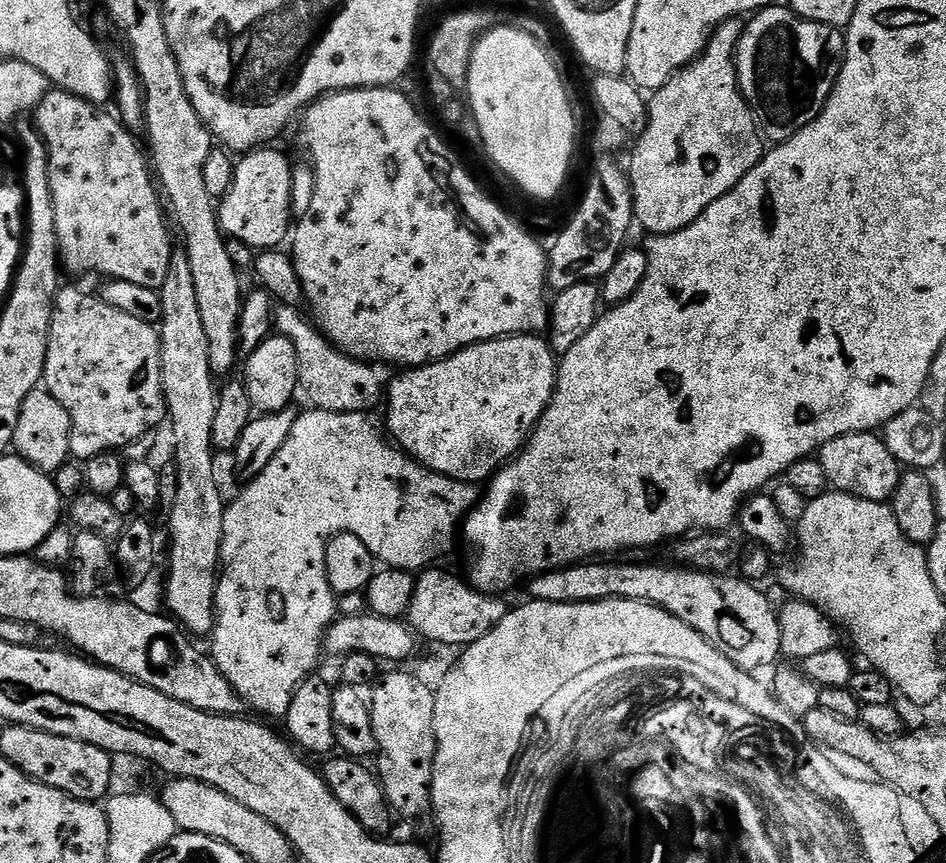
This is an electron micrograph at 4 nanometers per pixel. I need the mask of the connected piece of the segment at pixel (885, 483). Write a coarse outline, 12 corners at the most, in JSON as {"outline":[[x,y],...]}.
{"outline":[[855,432],[818,459],[838,492],[888,502],[902,465],[883,439]]}

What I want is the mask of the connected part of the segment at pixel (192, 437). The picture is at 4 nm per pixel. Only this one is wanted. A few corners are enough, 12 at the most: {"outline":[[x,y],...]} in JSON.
{"outline":[[187,252],[158,290],[164,407],[177,446],[167,611],[216,627],[226,499],[218,384]]}

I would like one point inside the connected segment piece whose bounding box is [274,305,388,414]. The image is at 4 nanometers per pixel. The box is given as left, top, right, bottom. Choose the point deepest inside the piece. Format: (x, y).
(332, 381)

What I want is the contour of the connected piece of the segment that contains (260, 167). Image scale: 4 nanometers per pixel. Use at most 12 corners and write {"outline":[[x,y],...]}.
{"outline":[[276,146],[236,164],[220,231],[253,250],[290,236],[292,169]]}

